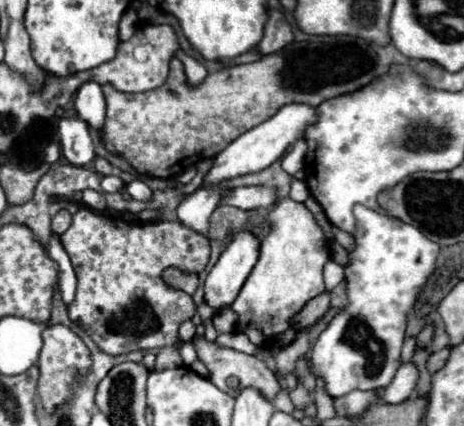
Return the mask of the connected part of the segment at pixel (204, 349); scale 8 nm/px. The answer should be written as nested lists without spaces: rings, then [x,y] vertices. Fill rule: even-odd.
[[[193,339],[193,345],[197,349],[197,355],[199,359],[205,363],[205,367],[209,369],[209,379],[225,393],[231,393],[231,395],[237,395],[233,393],[229,387],[227,387],[227,377],[237,377],[241,387],[257,387],[257,391],[261,391],[261,395],[265,395],[265,399],[269,401],[275,401],[277,393],[281,391],[281,385],[279,381],[275,379],[273,371],[267,369],[265,361],[259,359],[259,357],[253,357],[253,355],[245,355],[241,351],[235,351],[235,349],[223,349],[223,347],[217,347],[215,343],[209,343],[205,339]]]

